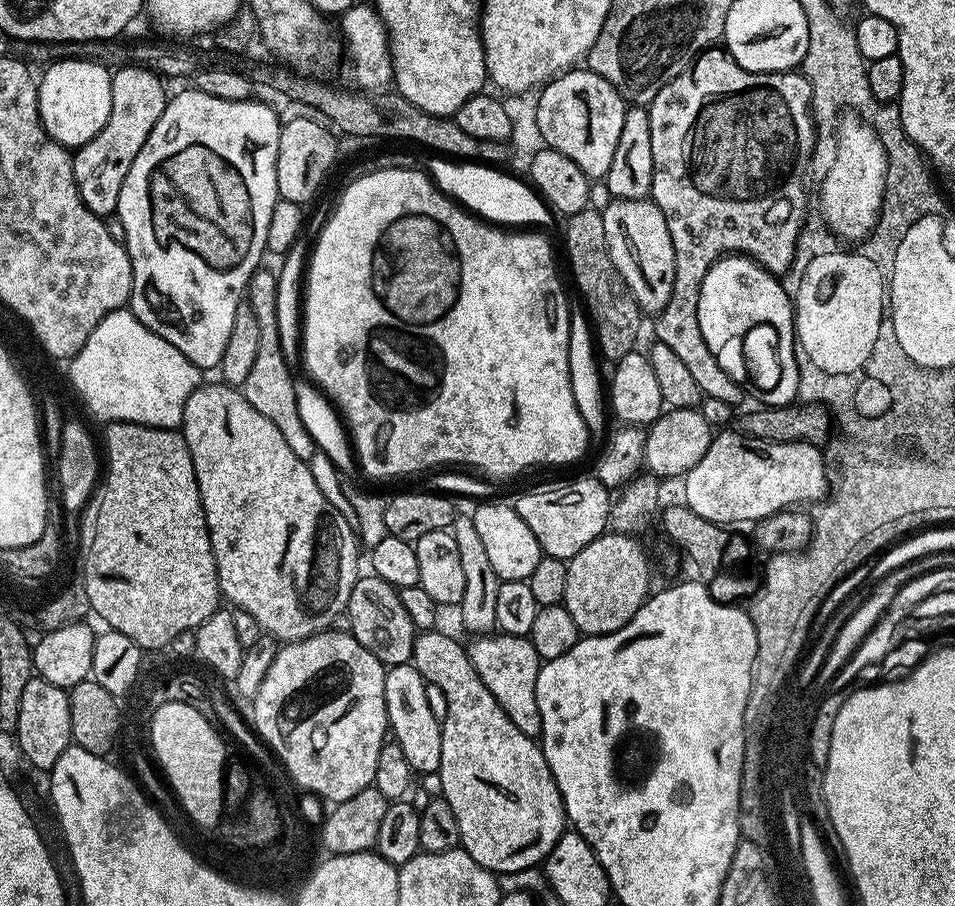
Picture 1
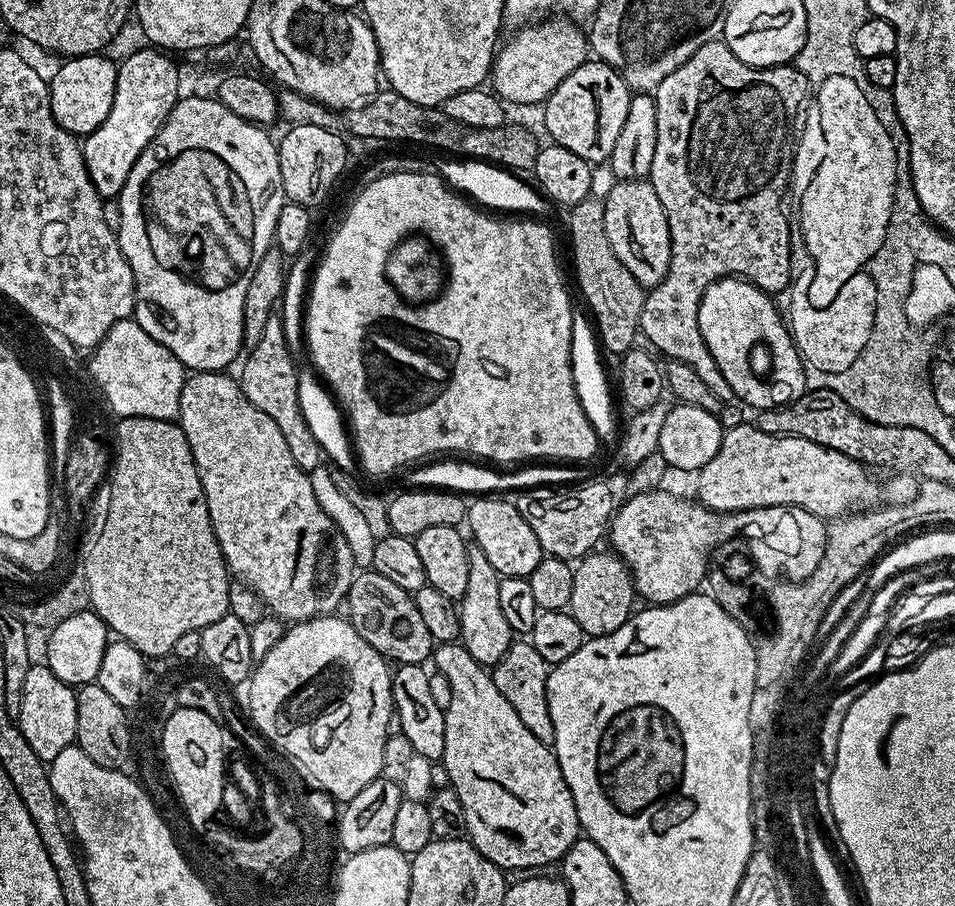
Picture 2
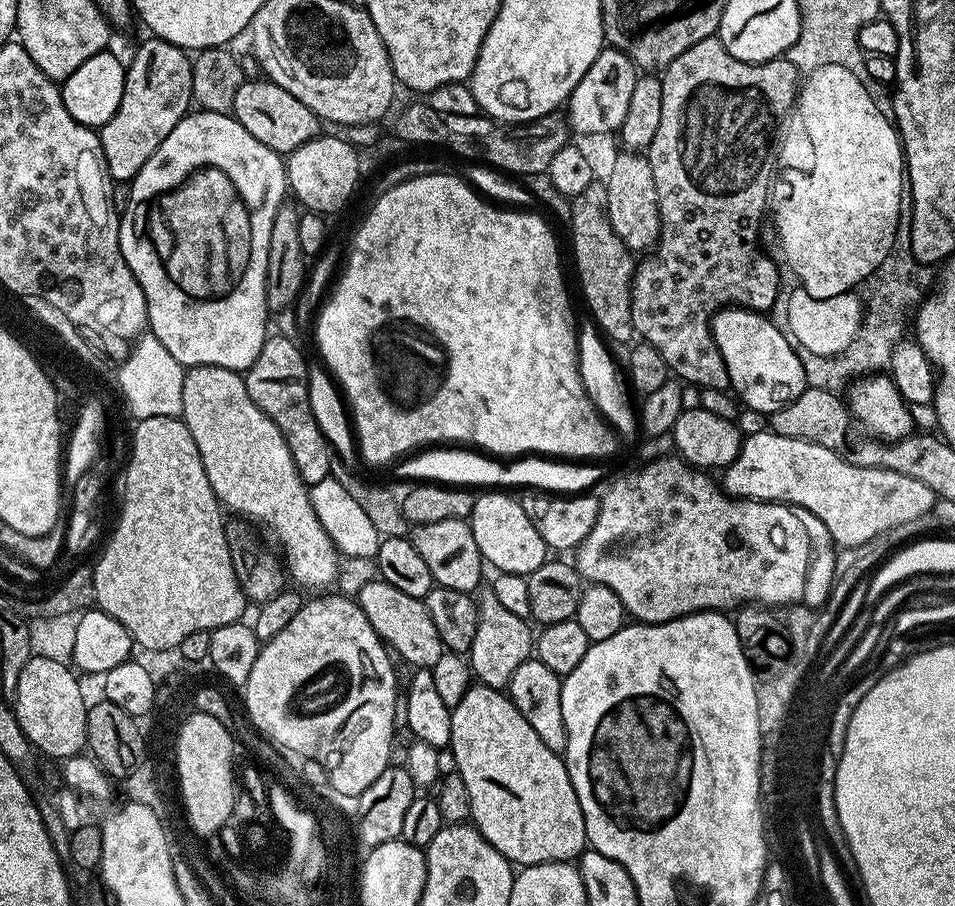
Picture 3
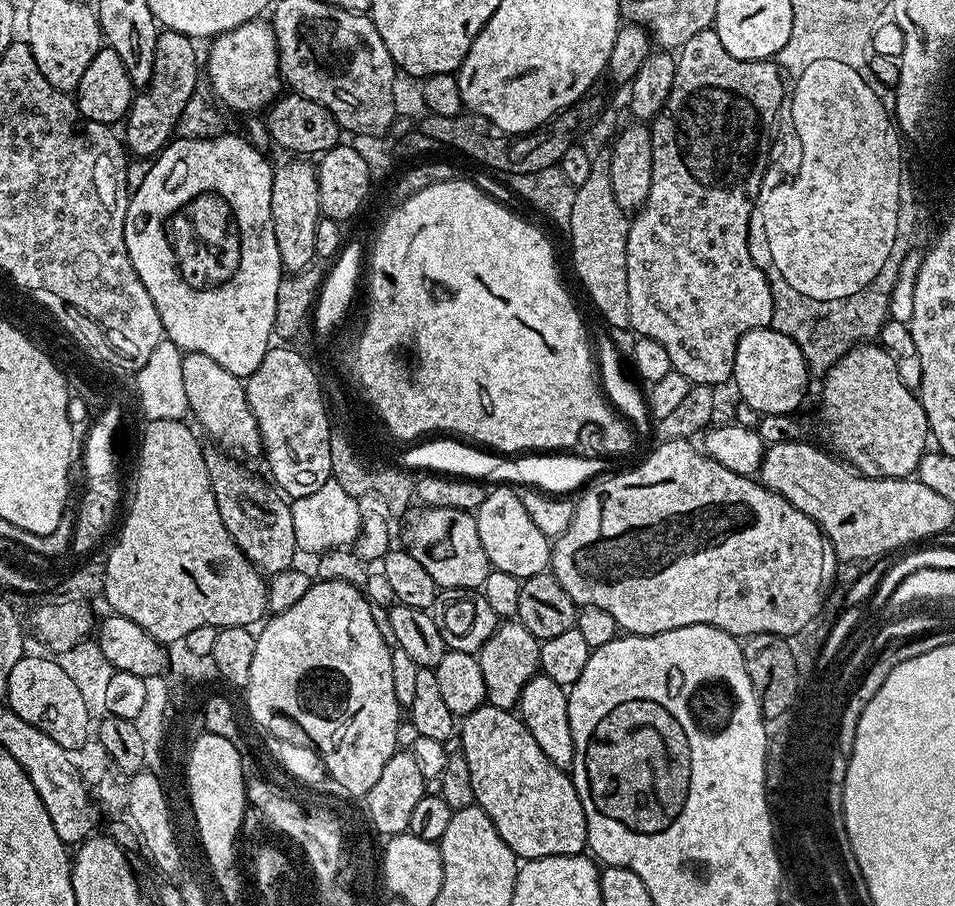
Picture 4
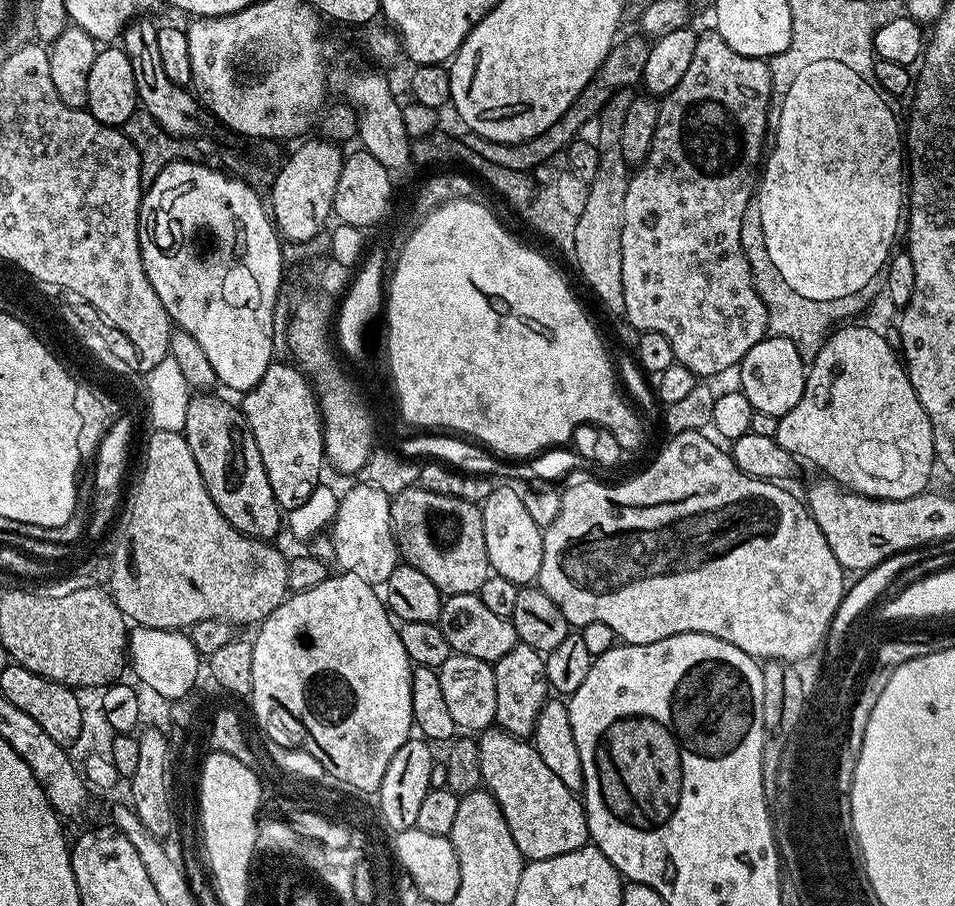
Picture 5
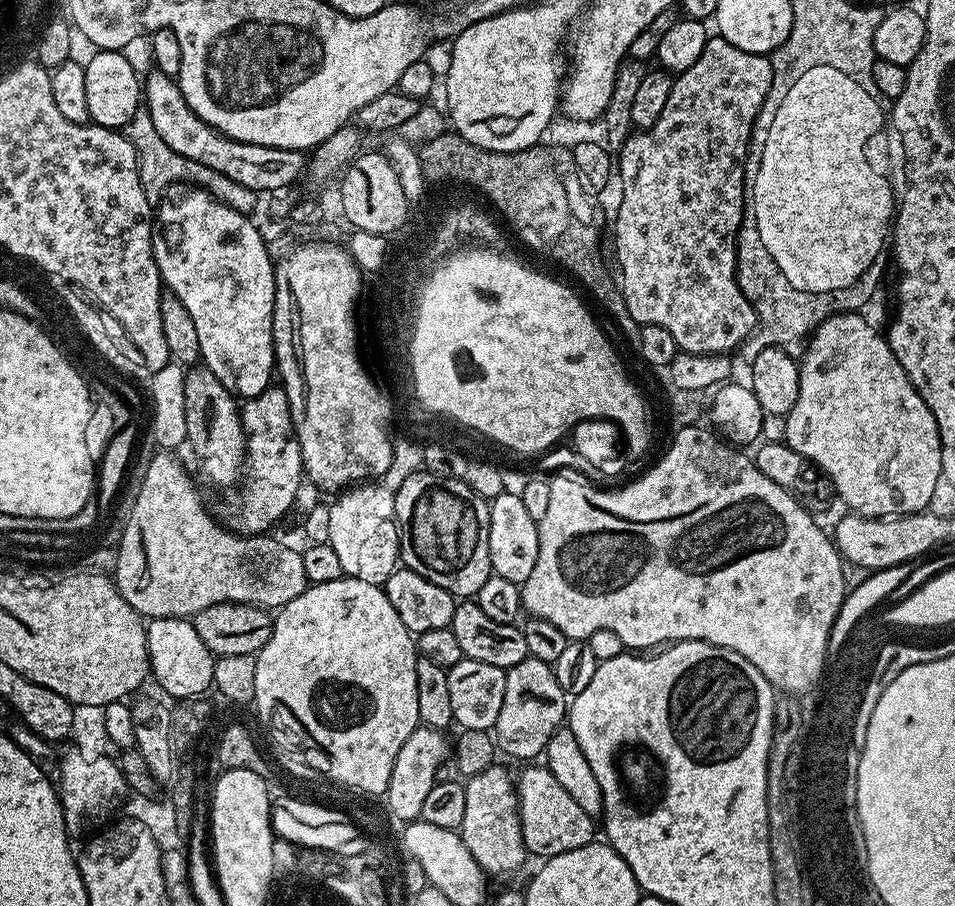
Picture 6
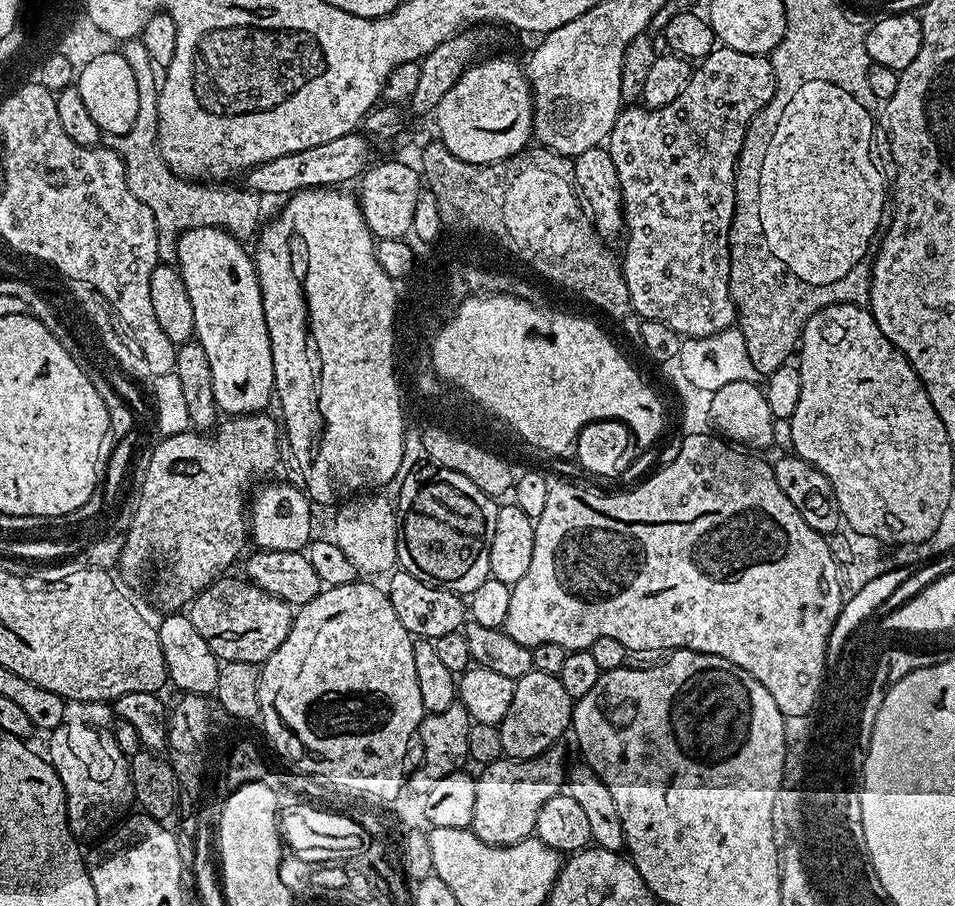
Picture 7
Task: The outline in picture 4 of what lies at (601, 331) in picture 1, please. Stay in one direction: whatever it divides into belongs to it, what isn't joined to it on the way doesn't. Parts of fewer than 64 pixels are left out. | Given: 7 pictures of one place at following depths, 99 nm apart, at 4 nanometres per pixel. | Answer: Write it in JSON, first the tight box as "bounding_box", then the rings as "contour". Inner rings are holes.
{"bounding_box":[566,155,630,328],"contour":[[[597,155],[590,166],[586,182],[578,186],[566,229],[572,243],[572,268],[588,291],[594,307],[612,328],[628,328],[630,322],[630,294],[626,282],[626,242],[628,241],[629,213],[618,206],[614,198],[614,182],[610,182],[608,156]]]}

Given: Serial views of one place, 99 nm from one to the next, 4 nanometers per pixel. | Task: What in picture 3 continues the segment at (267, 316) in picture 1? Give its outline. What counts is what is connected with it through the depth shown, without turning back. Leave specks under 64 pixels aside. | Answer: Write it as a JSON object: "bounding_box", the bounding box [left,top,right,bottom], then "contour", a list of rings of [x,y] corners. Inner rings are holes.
{"bounding_box":[244,334,334,486],"contour":[[[277,334],[269,335],[258,358],[248,367],[244,381],[250,398],[254,398],[256,405],[276,423],[278,430],[282,430],[282,438],[286,438],[286,446],[290,446],[298,474],[305,484],[311,486],[330,476],[334,452],[311,412],[308,389],[310,364],[304,361],[298,345],[296,340]]]}

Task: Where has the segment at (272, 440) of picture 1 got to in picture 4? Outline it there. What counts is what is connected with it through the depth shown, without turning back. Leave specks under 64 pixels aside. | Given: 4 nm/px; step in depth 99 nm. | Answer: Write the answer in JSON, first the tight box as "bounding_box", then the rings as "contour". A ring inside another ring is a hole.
{"bounding_box":[182,352,261,462],"contour":[[[184,352],[182,383],[186,385],[186,402],[191,419],[196,419],[204,427],[203,435],[208,435],[215,447],[244,462],[252,462],[248,460],[261,455],[258,422],[252,413],[252,402],[244,393],[245,381],[241,377],[230,374],[226,366],[218,366],[218,362],[206,354]]]}

